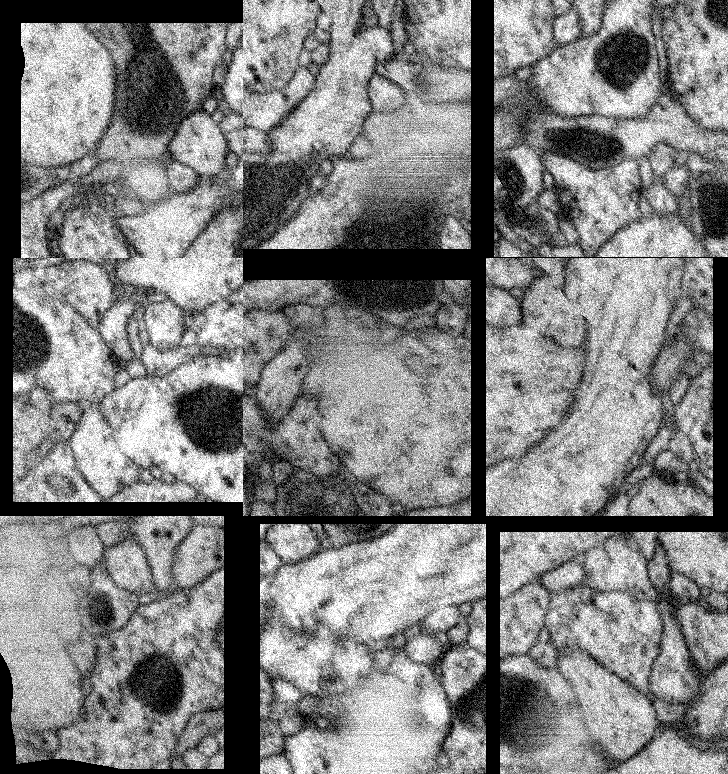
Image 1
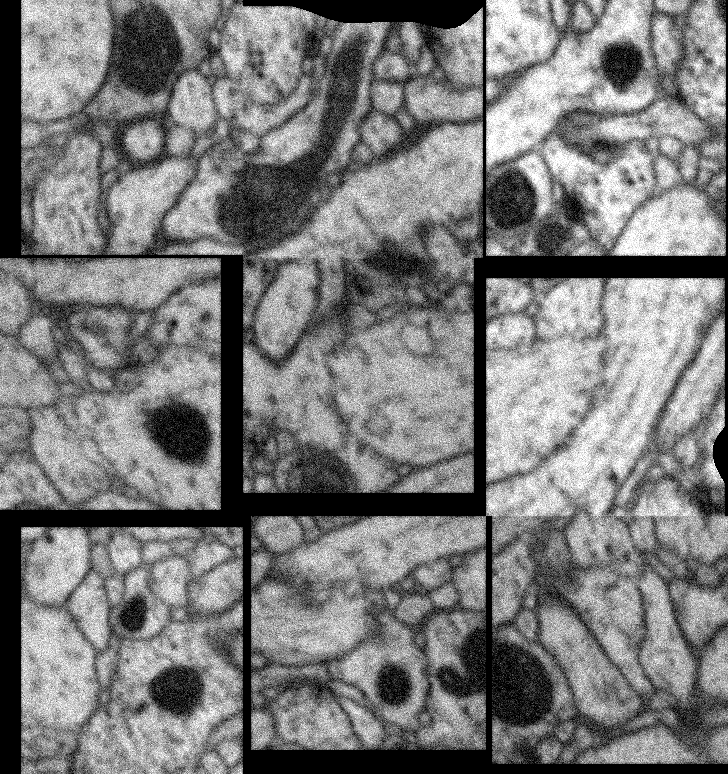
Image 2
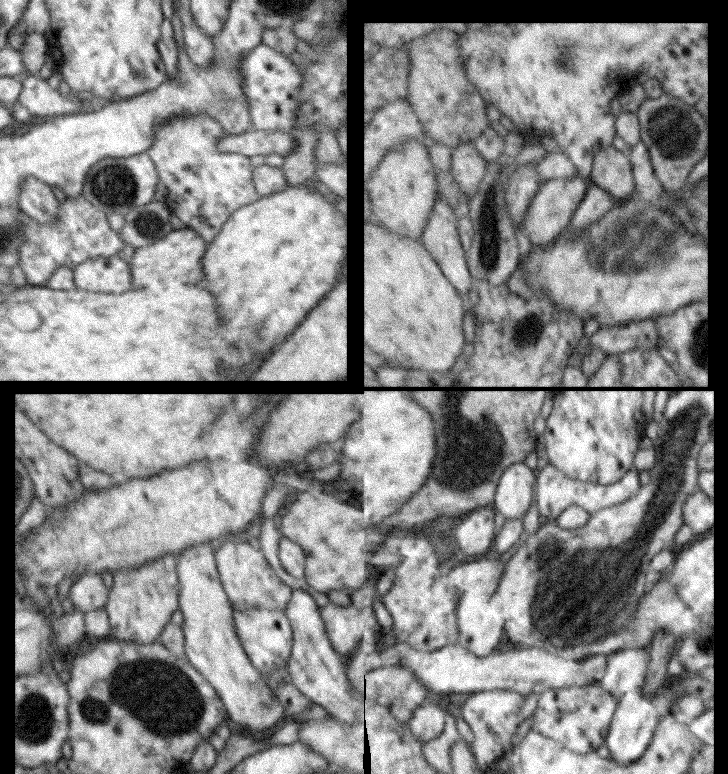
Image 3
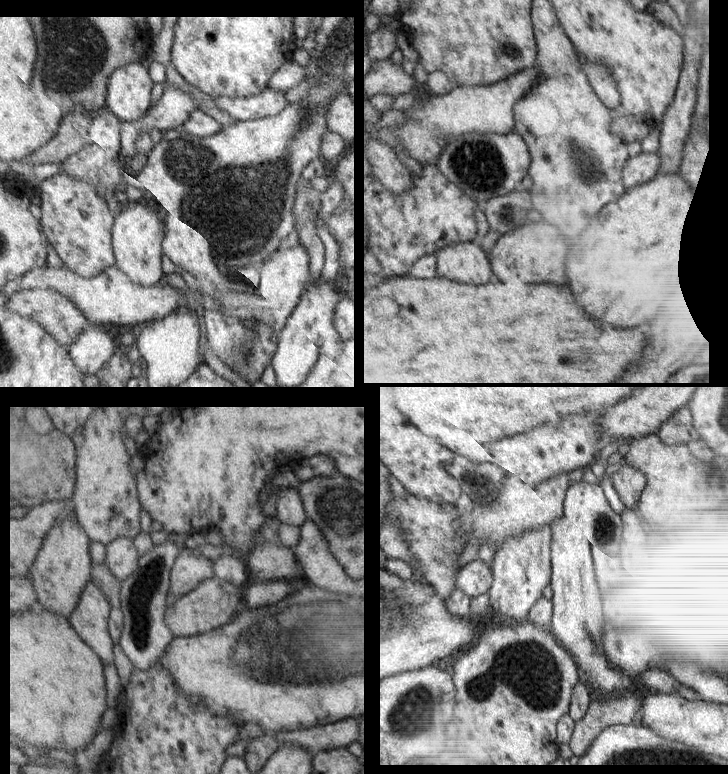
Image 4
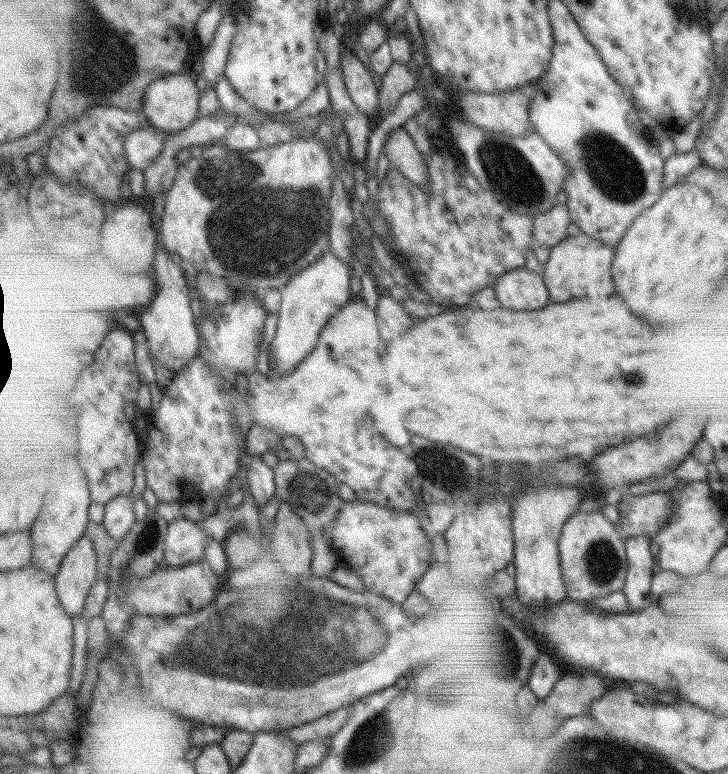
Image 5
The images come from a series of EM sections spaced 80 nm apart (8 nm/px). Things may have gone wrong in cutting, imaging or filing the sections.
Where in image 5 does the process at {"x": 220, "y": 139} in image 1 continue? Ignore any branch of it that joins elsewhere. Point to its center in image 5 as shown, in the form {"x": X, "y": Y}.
{"x": 172, "y": 104}

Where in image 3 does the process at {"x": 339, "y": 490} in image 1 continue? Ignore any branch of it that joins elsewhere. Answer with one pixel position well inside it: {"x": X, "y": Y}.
{"x": 676, "y": 132}

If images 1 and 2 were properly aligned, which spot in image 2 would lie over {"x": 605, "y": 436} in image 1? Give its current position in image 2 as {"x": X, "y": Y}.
{"x": 610, "y": 437}

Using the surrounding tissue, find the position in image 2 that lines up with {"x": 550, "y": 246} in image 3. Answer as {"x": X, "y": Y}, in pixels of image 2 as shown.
{"x": 213, "y": 618}

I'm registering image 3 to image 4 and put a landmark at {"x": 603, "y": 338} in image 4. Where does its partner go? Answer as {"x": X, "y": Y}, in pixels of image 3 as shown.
{"x": 249, "y": 325}

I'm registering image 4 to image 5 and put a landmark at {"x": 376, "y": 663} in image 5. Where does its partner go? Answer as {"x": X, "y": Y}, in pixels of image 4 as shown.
{"x": 416, "y": 644}

